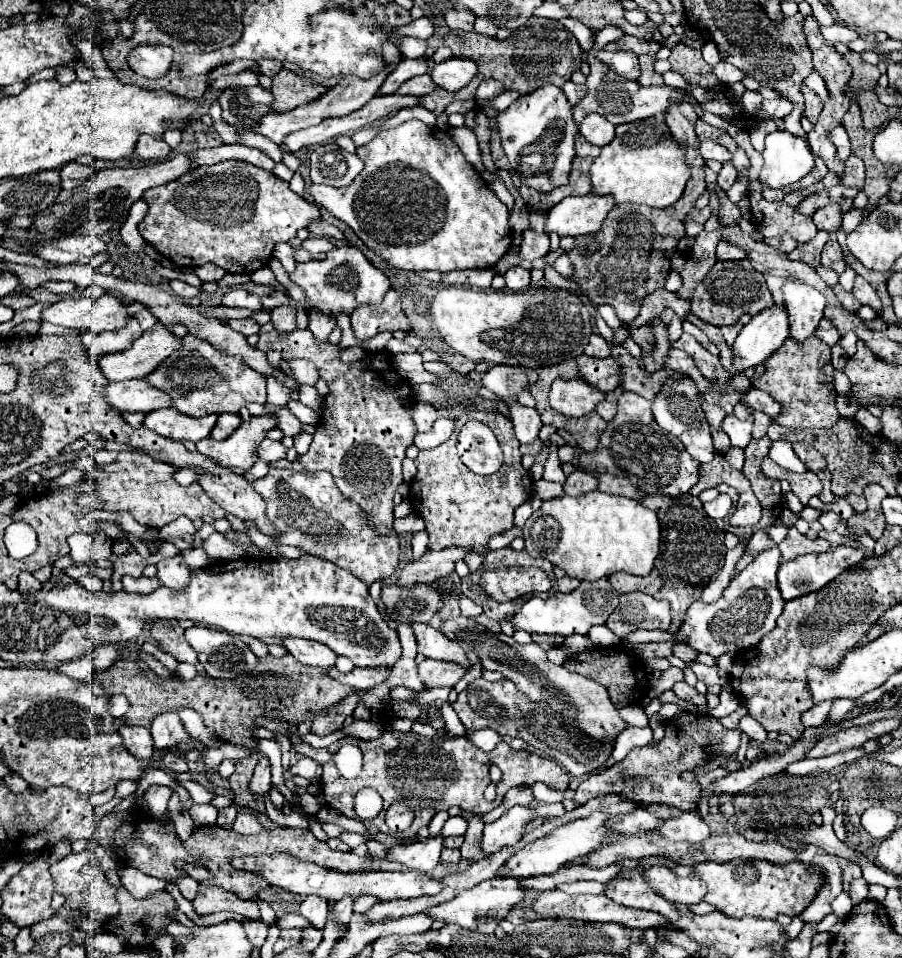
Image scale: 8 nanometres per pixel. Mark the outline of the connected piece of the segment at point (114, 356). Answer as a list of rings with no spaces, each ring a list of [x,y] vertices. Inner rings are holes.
[[[159,323],[135,339],[125,351],[101,355],[97,357],[97,363],[107,381],[141,379],[177,347],[181,347],[181,339]]]

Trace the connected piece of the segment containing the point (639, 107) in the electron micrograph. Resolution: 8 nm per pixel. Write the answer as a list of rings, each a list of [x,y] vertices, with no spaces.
[[[608,25],[604,27],[599,33],[595,35],[595,44],[593,49],[587,55],[587,63],[591,65],[591,73],[587,77],[587,97],[573,107],[573,117],[575,117],[575,123],[579,125],[585,117],[585,113],[601,113],[605,119],[609,119],[611,123],[615,125],[621,125],[621,123],[629,123],[629,121],[637,121],[637,119],[647,119],[647,117],[653,117],[657,113],[665,113],[671,105],[675,103],[691,103],[693,97],[683,91],[683,89],[675,89],[675,87],[669,87],[669,85],[659,85],[659,87],[641,87],[637,85],[637,81],[629,81],[629,79],[623,79],[621,75],[617,75],[615,71],[611,71],[605,63],[601,63],[597,59],[596,54],[601,48],[603,48],[610,40],[618,40],[624,35],[623,31],[618,27]]]

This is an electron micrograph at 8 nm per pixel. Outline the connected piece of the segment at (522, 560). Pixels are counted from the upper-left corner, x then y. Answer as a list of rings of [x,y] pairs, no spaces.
[[[503,547],[497,551],[489,551],[485,561],[485,567],[509,567],[509,565],[539,565],[553,577],[553,565],[547,559],[533,559],[525,549],[515,551],[511,547]]]

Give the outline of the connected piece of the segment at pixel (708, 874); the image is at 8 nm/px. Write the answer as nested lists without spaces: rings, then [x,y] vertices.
[[[733,859],[727,863],[703,861],[691,865],[693,875],[707,883],[707,893],[703,901],[717,907],[727,917],[741,919],[745,915],[757,919],[777,919],[777,915],[799,915],[813,893],[817,893],[817,873],[809,873],[809,867],[801,861],[791,861],[785,865],[773,865],[761,859]]]

